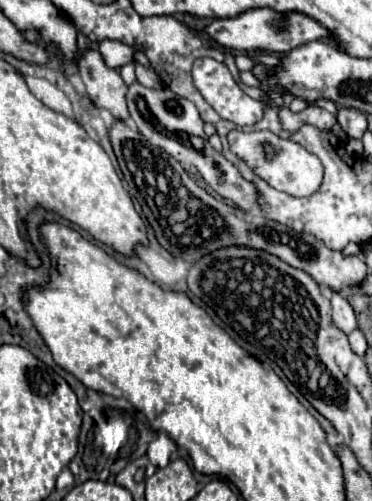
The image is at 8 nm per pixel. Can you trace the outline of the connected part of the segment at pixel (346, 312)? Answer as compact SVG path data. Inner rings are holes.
M334 292L332 296L332 320L344 334L350 334L356 328L354 310L340 292Z

